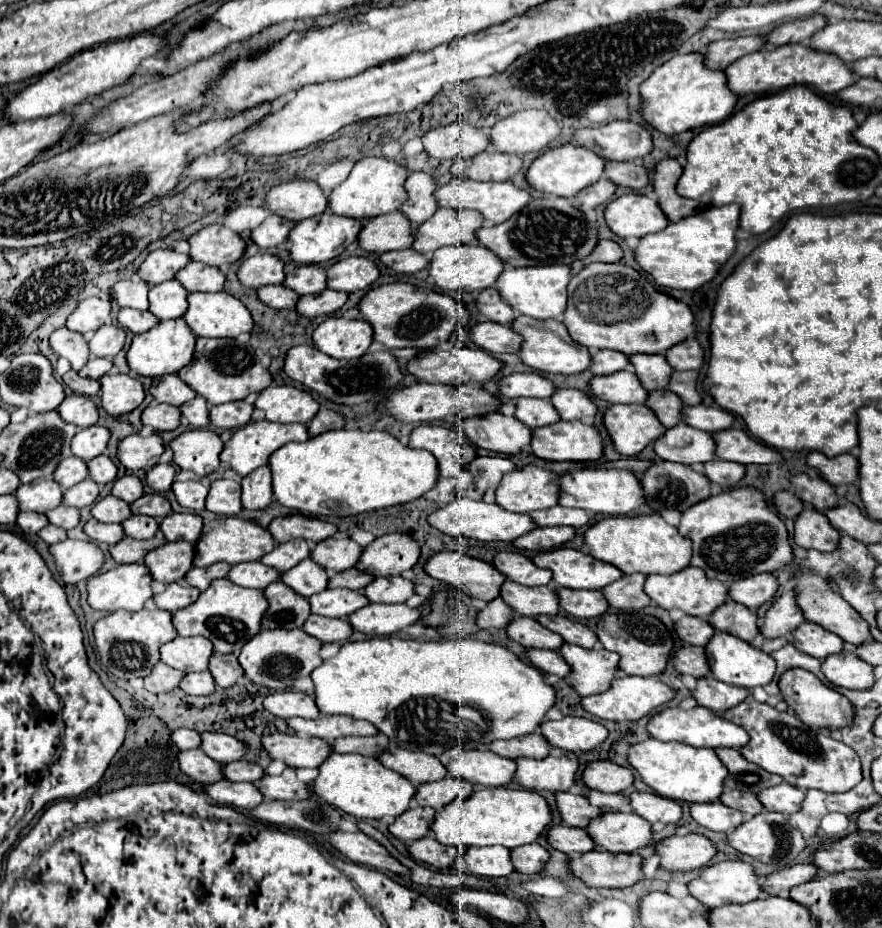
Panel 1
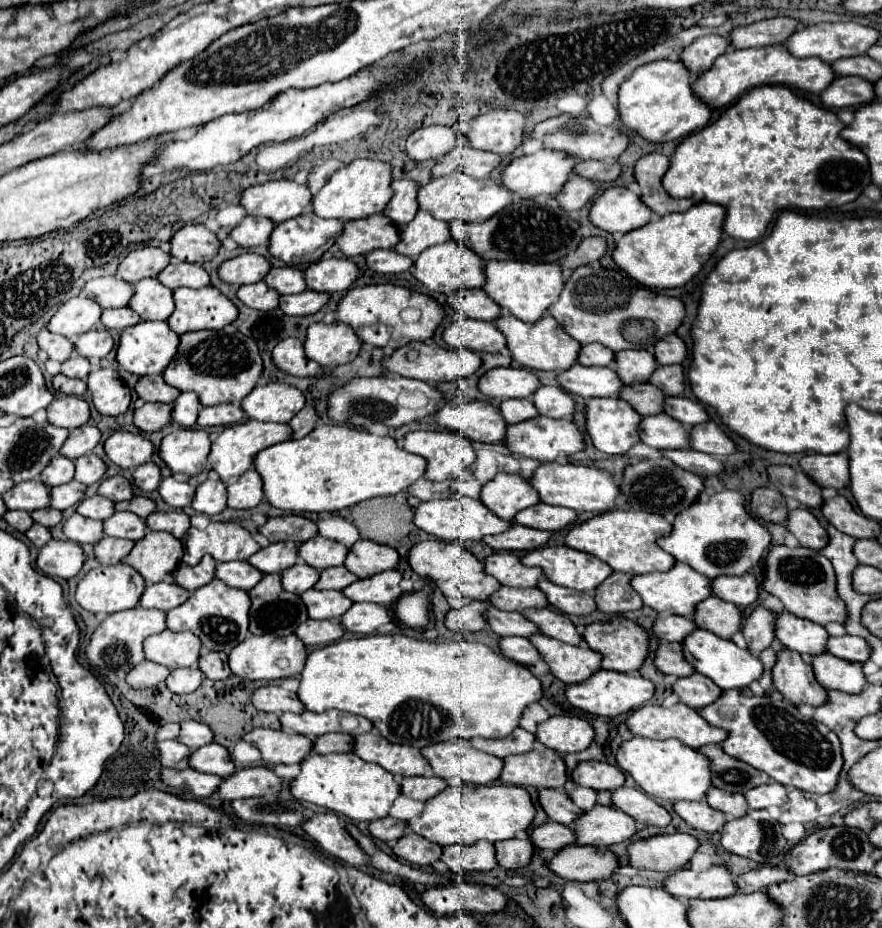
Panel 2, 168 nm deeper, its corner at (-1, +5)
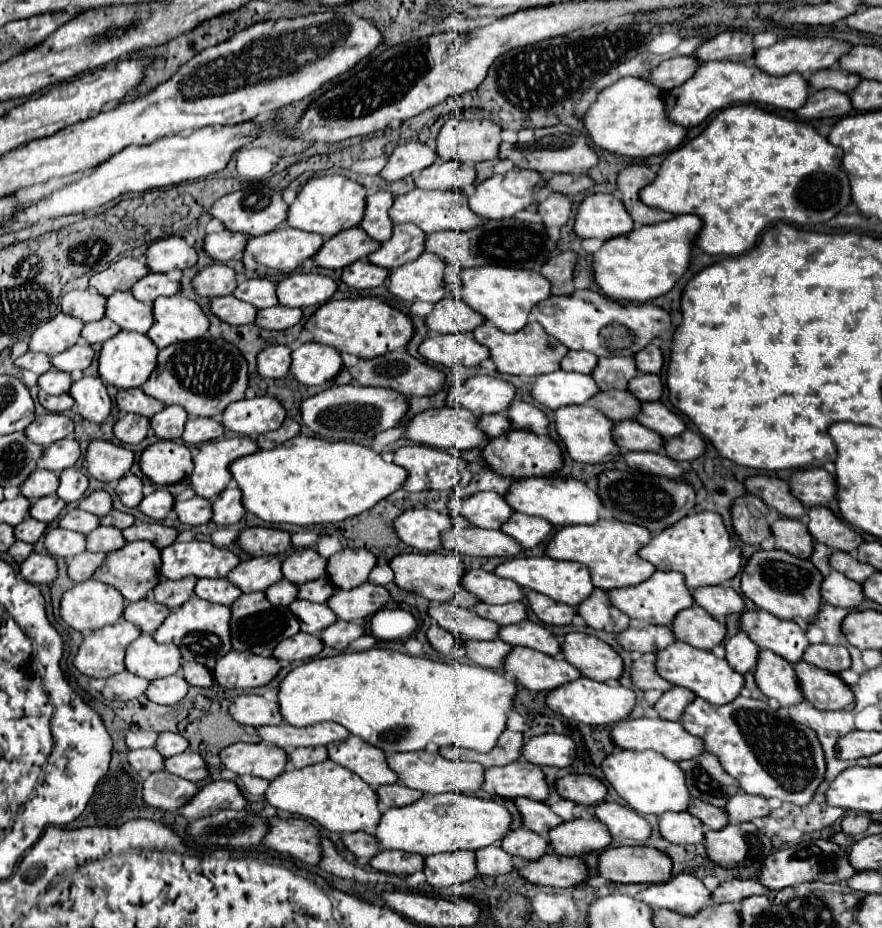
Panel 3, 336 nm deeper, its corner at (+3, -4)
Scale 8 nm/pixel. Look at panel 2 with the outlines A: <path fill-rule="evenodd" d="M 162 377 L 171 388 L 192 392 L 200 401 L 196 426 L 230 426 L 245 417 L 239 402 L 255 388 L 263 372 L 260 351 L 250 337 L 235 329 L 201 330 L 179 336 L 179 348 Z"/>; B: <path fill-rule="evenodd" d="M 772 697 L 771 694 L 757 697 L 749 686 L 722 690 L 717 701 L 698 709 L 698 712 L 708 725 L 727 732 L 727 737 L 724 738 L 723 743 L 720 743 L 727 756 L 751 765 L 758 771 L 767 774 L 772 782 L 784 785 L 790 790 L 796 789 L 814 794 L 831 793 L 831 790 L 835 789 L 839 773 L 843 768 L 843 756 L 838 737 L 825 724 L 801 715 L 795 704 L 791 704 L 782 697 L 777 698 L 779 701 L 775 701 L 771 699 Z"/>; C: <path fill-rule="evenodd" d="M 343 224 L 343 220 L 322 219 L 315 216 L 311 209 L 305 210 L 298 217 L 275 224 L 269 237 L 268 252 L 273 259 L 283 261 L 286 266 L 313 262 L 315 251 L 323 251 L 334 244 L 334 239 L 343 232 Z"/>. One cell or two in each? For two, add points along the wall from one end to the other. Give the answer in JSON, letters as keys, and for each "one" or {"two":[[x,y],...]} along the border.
{"A":{"two":[[238,403],[233,401],[200,406]]},"B":"one","C":"one"}

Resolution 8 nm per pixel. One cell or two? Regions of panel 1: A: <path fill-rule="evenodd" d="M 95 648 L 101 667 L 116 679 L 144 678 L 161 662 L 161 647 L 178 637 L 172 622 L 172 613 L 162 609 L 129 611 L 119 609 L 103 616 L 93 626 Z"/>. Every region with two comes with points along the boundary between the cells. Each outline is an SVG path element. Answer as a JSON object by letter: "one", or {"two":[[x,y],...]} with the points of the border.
{"A":"one"}

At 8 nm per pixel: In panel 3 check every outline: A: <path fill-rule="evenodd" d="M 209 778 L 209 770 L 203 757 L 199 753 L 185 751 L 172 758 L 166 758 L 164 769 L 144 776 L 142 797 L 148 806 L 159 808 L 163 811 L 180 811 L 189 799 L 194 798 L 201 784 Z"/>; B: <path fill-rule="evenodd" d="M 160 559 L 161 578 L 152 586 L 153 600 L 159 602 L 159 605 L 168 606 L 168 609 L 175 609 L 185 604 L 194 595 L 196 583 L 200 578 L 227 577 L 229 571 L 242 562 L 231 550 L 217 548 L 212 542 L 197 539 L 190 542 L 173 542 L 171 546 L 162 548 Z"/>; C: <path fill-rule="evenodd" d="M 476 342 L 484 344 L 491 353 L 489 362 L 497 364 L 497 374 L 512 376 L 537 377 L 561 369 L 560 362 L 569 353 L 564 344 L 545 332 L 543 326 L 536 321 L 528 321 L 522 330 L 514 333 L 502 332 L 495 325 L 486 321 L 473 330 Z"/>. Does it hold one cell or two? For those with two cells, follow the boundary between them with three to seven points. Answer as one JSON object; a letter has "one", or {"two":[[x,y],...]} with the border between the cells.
{"A":{"two":[[163,769],[182,777],[200,784]]},"B":{"two":[[161,578],[169,580],[185,576],[199,578]]},"C":"one"}

